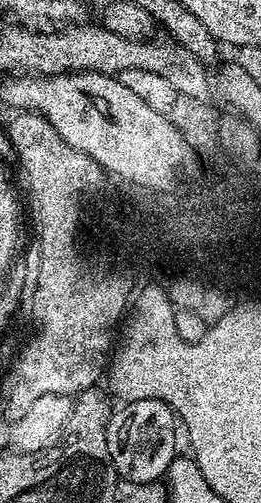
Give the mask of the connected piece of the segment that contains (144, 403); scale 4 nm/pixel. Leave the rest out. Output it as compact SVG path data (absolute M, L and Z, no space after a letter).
M136 398L134 402L122 405L122 410L114 409L109 419L109 451L113 457L113 466L117 470L118 479L129 481L129 484L153 484L158 480L164 479L169 472L169 465L173 463L174 458L178 457L179 450L177 450L177 434L179 430L179 422L175 417L175 411L165 403L161 398Z

